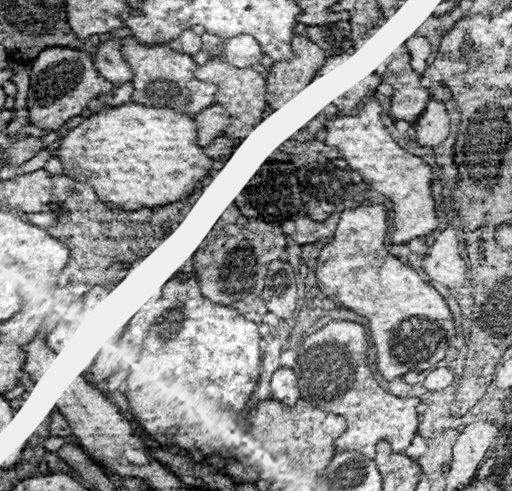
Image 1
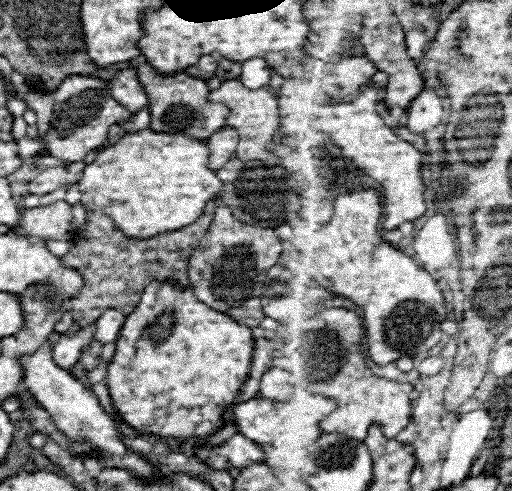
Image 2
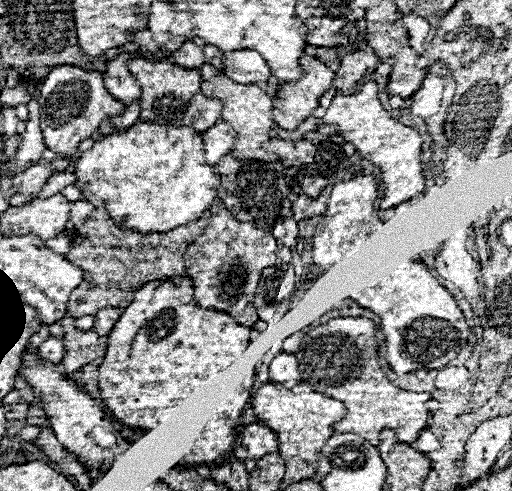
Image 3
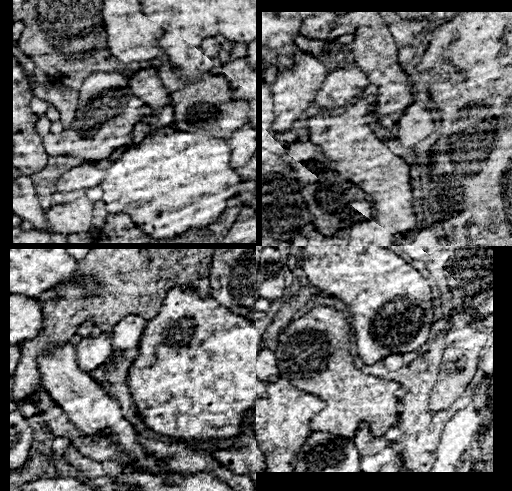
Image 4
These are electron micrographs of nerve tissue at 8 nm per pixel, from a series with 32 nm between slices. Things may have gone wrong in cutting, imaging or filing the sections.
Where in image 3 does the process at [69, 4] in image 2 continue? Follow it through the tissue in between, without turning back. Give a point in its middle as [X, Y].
[35, 9]

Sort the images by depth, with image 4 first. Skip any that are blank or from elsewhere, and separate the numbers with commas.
4, 2, 1, 3

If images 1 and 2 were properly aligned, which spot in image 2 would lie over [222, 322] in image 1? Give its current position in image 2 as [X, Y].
[216, 326]

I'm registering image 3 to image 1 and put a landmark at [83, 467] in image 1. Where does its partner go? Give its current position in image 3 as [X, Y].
[57, 455]

